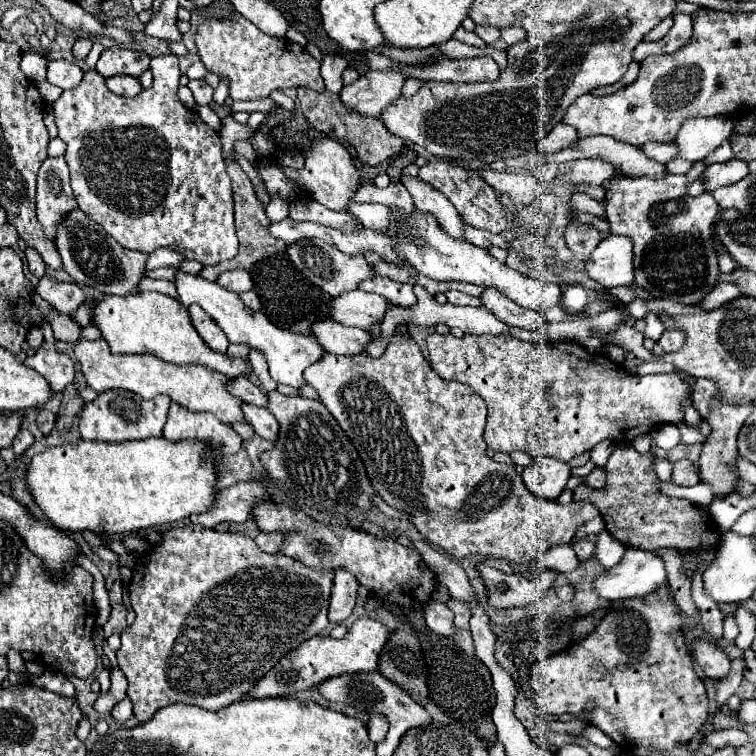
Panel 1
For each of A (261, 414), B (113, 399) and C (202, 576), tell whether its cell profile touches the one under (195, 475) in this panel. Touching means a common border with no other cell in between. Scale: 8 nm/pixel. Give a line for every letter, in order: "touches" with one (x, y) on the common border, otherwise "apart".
A: apart
B: touches (121, 441)
C: touches (172, 524)

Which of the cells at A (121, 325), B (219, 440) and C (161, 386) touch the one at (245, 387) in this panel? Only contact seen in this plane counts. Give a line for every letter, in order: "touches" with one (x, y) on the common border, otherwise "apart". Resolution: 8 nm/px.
A: touches (239, 375)
B: apart
C: touches (232, 392)

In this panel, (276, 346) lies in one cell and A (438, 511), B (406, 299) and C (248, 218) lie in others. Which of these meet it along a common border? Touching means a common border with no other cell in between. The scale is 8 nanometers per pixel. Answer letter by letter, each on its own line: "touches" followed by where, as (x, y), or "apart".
A: touches (311, 365)
B: apart
C: touches (206, 279)

